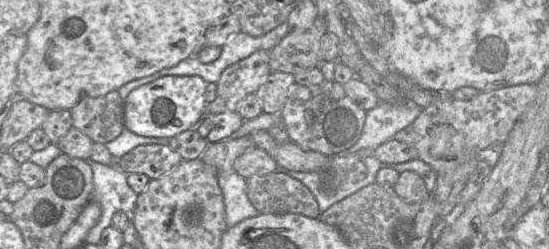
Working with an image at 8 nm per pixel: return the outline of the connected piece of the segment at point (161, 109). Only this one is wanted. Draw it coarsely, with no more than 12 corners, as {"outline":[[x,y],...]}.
{"outline":[[163,76],[132,90],[125,128],[171,138],[205,116],[207,82]]}

